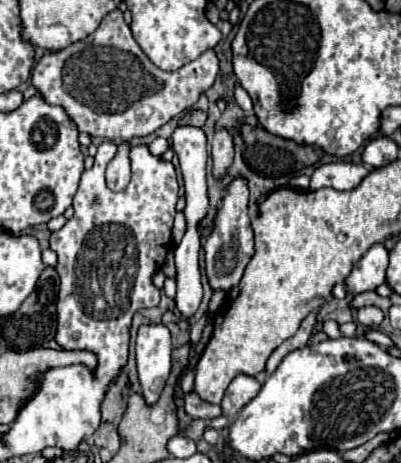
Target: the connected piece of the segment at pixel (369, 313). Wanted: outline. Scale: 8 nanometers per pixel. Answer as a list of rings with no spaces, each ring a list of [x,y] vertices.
[[[361,307],[357,311],[357,319],[365,327],[377,327],[383,321],[383,317],[385,317],[385,313],[377,307]]]

